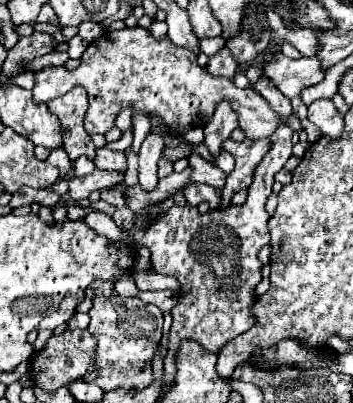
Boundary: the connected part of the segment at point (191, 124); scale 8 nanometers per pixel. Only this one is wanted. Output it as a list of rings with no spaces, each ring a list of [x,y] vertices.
[[[134,26],[134,28],[124,28],[124,30],[116,30],[116,32],[106,32],[104,36],[100,36],[98,40],[94,40],[86,52],[80,58],[80,66],[74,72],[68,72],[65,66],[48,66],[44,70],[40,70],[36,74],[36,86],[32,90],[35,102],[48,102],[56,96],[66,94],[70,88],[74,86],[84,86],[88,92],[88,102],[90,108],[86,112],[86,132],[88,134],[106,134],[110,128],[114,128],[116,116],[126,110],[126,108],[134,108],[134,112],[144,112],[148,116],[156,116],[162,120],[162,124],[168,128],[168,134],[172,136],[180,136],[180,126],[182,126],[182,136],[196,128],[196,126],[206,126],[216,110],[216,106],[222,100],[230,100],[232,110],[238,114],[238,128],[246,134],[246,138],[256,140],[256,138],[268,138],[278,122],[278,116],[274,114],[274,110],[270,110],[268,102],[254,92],[252,88],[236,88],[232,80],[228,78],[216,78],[210,72],[206,72],[204,68],[198,66],[196,56],[190,54],[190,50],[178,48],[176,44],[172,44],[168,38],[154,38],[150,34],[150,30]]]

